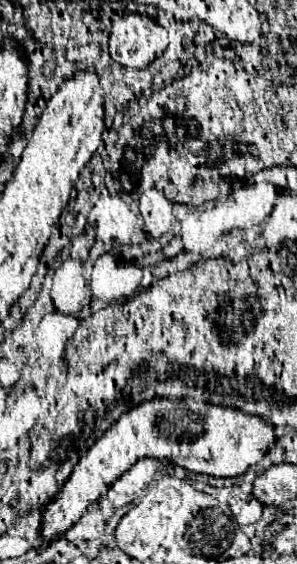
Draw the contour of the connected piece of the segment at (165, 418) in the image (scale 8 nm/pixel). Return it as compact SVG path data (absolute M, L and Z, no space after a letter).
M153 397L143 401L123 413L73 467L69 483L43 513L43 541L53 545L57 539L65 537L69 527L95 511L111 485L141 459L149 457L161 463L175 463L191 473L209 477L239 477L267 455L271 443L269 427L261 419L239 409L193 399L173 401L167 397Z

